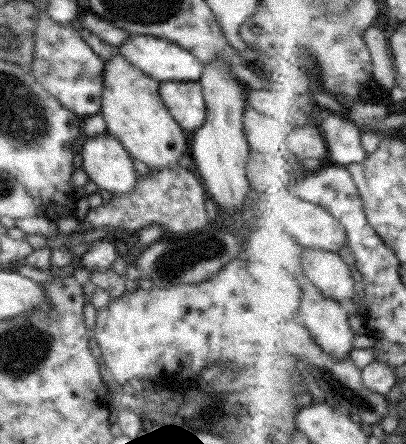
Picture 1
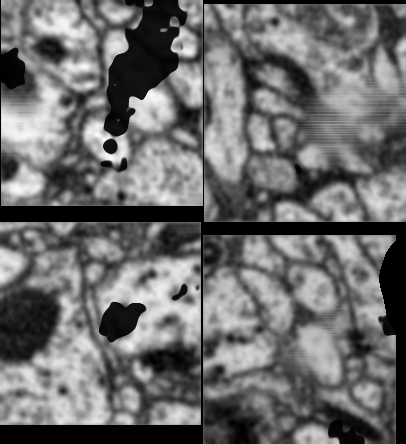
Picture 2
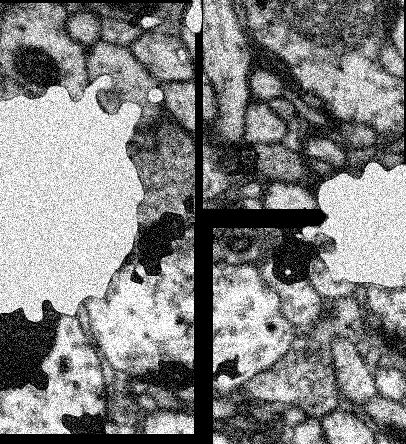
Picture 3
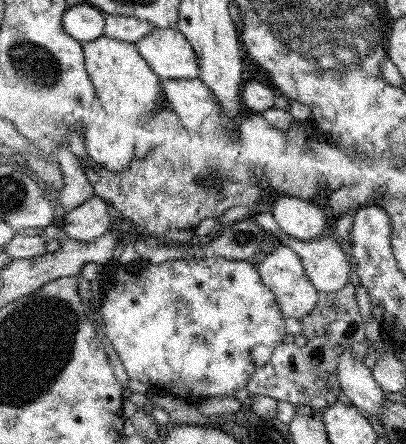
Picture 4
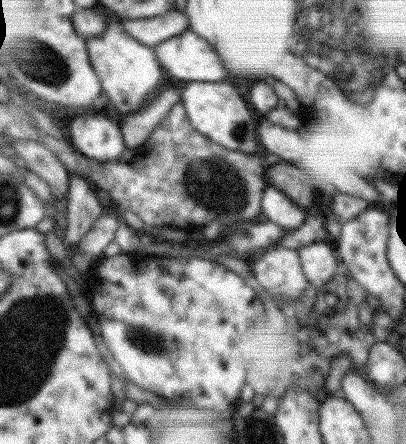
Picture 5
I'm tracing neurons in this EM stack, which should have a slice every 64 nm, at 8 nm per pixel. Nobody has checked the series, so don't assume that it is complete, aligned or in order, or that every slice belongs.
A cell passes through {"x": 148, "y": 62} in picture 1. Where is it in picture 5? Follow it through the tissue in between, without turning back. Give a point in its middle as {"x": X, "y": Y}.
{"x": 185, "y": 57}

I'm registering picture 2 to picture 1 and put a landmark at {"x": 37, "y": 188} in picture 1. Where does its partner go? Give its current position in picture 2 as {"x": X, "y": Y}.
{"x": 37, "y": 165}

